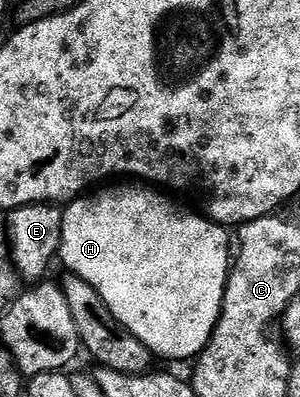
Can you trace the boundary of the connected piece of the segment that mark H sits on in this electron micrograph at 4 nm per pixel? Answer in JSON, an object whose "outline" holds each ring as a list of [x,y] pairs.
{"outline":[[[115,185],[104,186],[94,193],[84,194],[82,197],[70,200],[70,202],[66,204],[63,213],[63,240],[59,246],[58,258],[60,260],[63,259],[64,265],[67,266],[66,270],[70,272],[70,274],[81,277],[89,285],[93,285],[93,289],[97,289],[101,301],[105,301],[105,305],[109,309],[109,313],[113,313],[113,317],[117,317],[117,321],[121,326],[125,329],[129,329],[129,333],[133,333],[133,337],[137,337],[137,341],[141,341],[141,345],[145,345],[151,350],[152,356],[159,358],[160,355],[163,359],[194,360],[207,348],[207,342],[210,341],[211,334],[215,332],[215,326],[217,325],[219,314],[223,308],[223,298],[225,297],[225,289],[227,288],[227,277],[233,266],[232,236],[231,239],[227,236],[228,228],[226,226],[211,222],[206,215],[200,213],[198,210],[195,210],[195,212],[190,211],[187,207],[182,207],[182,205],[178,203],[178,201],[180,202],[178,198],[164,193],[154,186],[111,186]]]}

